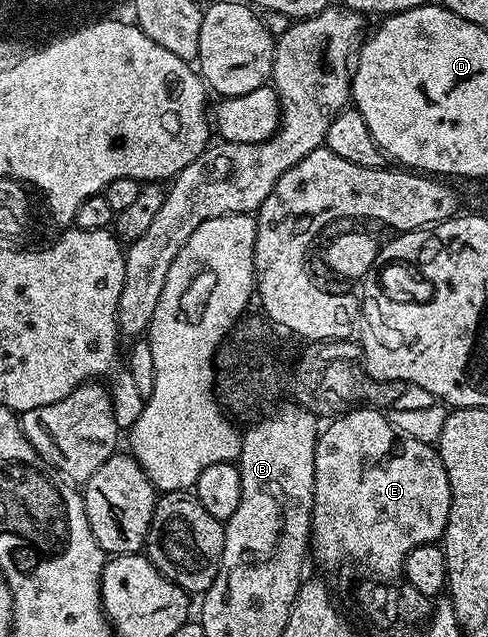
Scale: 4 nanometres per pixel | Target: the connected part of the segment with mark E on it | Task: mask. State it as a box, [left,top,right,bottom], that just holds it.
[310,406,450,578]

